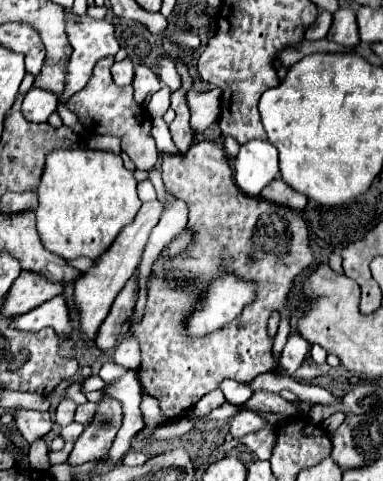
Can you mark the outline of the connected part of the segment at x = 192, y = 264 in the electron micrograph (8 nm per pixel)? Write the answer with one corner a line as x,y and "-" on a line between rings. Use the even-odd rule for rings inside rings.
197,142
193,144
185,156
163,156
161,160
161,172
165,188
171,190
179,200
183,200
189,206
189,228
197,230
195,244
183,254
185,258
177,258
175,262
155,262
149,282
149,298
143,322
135,326
137,340
141,344
141,368
139,368
139,382
141,390
145,394
155,396
161,402
163,414
173,420
183,416
185,410
193,408
199,398
219,386
223,378
231,378
237,382
251,382
261,372
273,372
275,360
271,356
273,342
267,336
267,322
273,312
281,312
289,302
289,292
293,288
295,278
313,266
315,254
309,244
309,230
301,214
295,210
287,210
283,206
275,206
261,198
251,198
243,194
233,180
233,170
229,166
229,160
225,156
223,146
217,146
215,142
-
219,258
225,260
227,268
231,272
237,272
243,278
253,278
259,284
259,294
253,304
249,304
243,314
229,326
207,334
203,338
189,338
183,334
183,322
191,314
195,300
201,300
203,288
211,274
215,274
219,266

